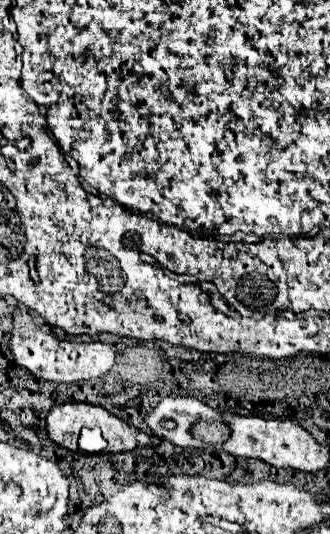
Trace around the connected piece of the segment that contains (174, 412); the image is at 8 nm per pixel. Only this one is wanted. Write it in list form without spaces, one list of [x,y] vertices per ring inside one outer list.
[[[169,396],[147,412],[145,424],[153,430],[157,438],[167,440],[173,446],[195,448],[199,446],[199,440],[195,440],[195,436],[191,434],[191,424],[199,416],[219,416],[219,414],[209,406],[203,406],[201,400],[193,396]]]

